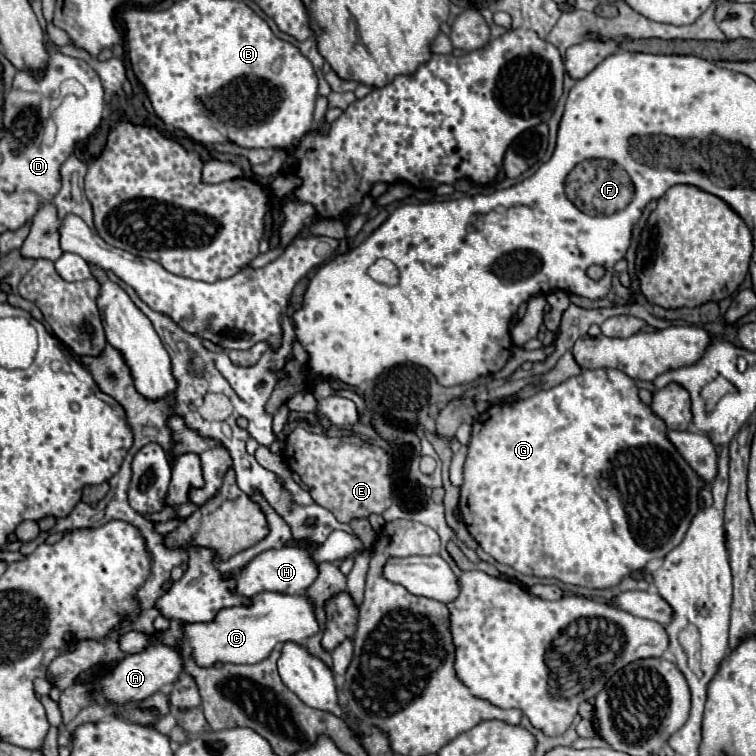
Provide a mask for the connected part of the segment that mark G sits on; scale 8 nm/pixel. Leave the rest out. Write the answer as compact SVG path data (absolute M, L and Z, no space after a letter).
M591 369L567 379L557 387L543 389L529 399L491 405L489 411L485 413L487 419L473 423L473 433L467 445L467 457L463 465L459 511L469 533L475 537L475 541L485 553L489 553L497 563L509 565L523 575L557 579L561 583L579 585L587 589L607 589L619 585L623 577L641 571L651 559L665 557L671 549L675 549L683 541L695 513L699 511L699 491L705 481L697 477L697 473L693 473L691 465L669 441L665 423L651 411L649 405L645 405L639 399L637 393L639 389L635 381L631 377L625 377L625 373L617 369Z

